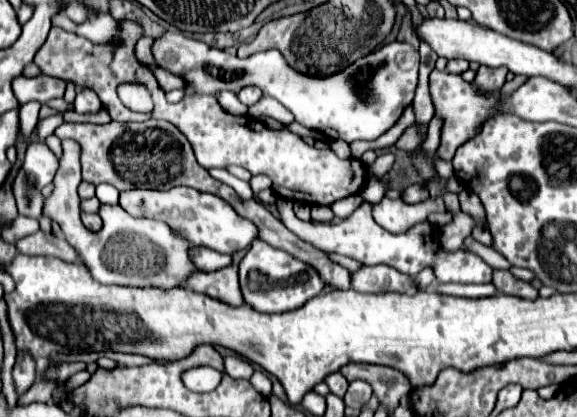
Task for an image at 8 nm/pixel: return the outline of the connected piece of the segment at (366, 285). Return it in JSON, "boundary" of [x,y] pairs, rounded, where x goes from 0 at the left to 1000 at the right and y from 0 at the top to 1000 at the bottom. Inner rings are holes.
{"boundary":[[[652,633],[617,647],[610,657],[610,691],[617,700],[721,700],[721,676],[679,638]]]}

